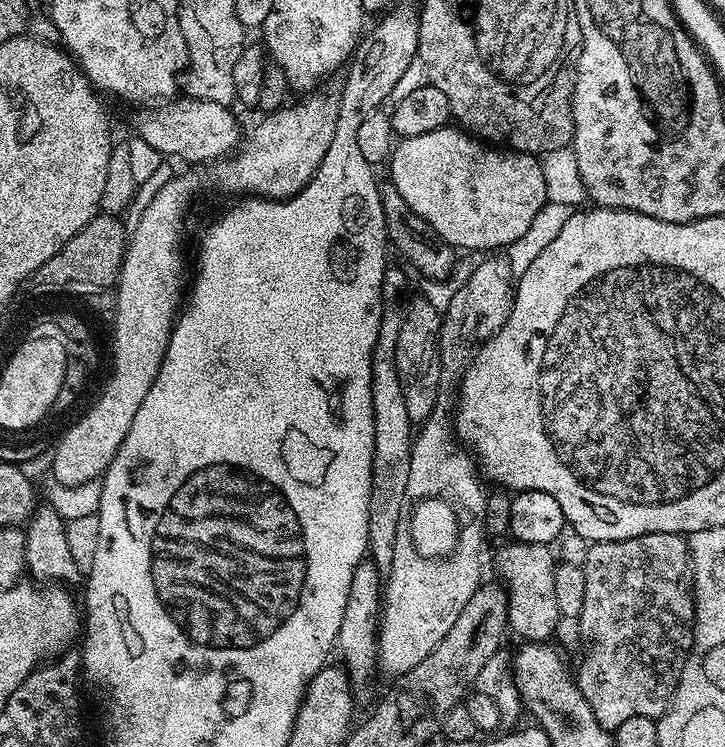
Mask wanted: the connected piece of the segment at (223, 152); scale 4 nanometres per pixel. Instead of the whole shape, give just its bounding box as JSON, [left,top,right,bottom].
[136,99,242,164]

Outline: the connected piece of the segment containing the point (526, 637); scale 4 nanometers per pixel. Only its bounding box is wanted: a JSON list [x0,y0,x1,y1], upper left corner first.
[496,543,562,642]

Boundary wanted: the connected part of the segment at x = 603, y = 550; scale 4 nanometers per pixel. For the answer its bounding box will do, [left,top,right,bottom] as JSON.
[575,532,696,730]

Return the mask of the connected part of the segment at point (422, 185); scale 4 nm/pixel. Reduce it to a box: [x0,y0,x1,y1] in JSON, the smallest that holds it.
[390,127,548,252]

